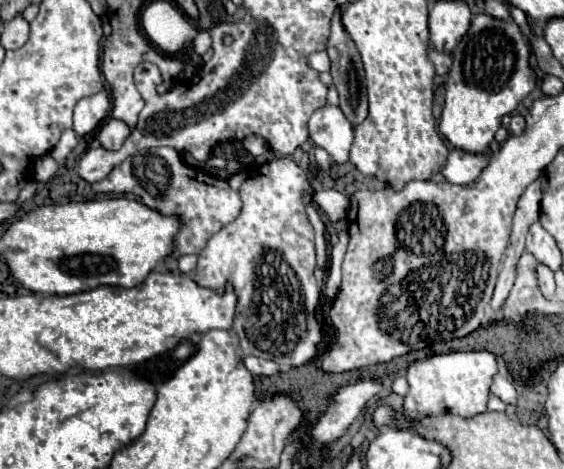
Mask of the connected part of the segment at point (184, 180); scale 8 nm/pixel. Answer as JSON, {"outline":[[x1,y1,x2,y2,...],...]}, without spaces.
{"outline":[[150,148,136,152,118,164,104,180,92,186,96,194,108,194,108,190,120,190,122,194,136,194,142,204,160,212,162,216,176,216,182,226,174,238,172,258,184,254,198,254,208,238,220,228,236,220,242,210,242,200,226,180,214,178,202,170,196,170,182,162,180,154,174,148]]}

